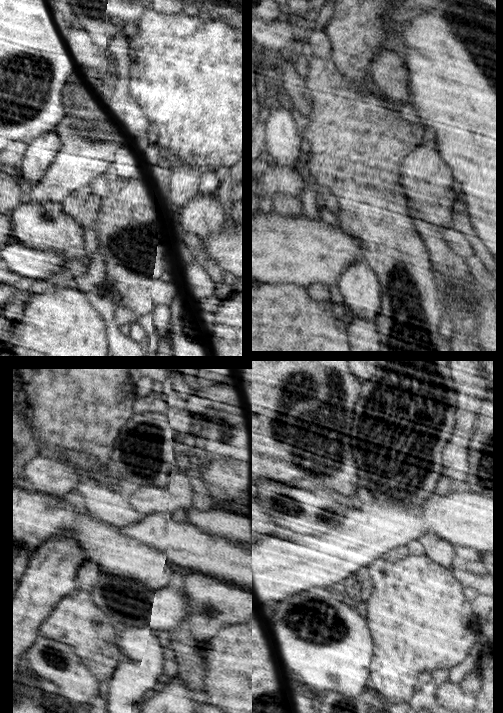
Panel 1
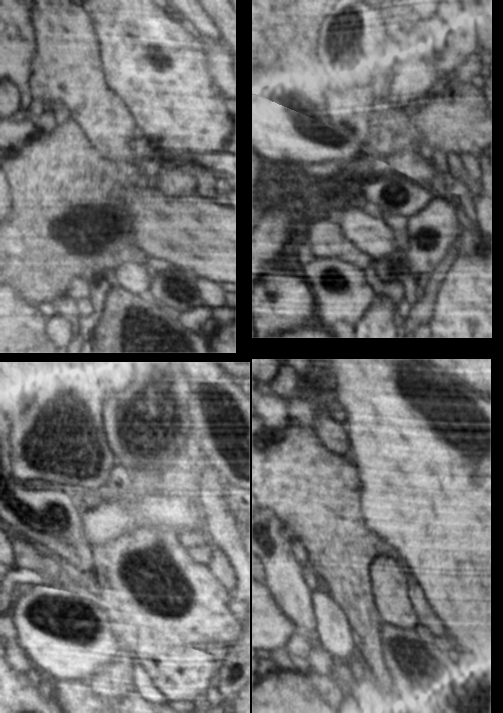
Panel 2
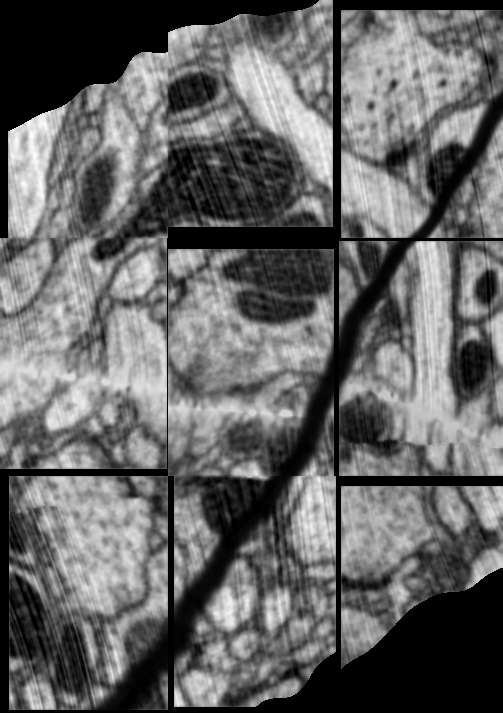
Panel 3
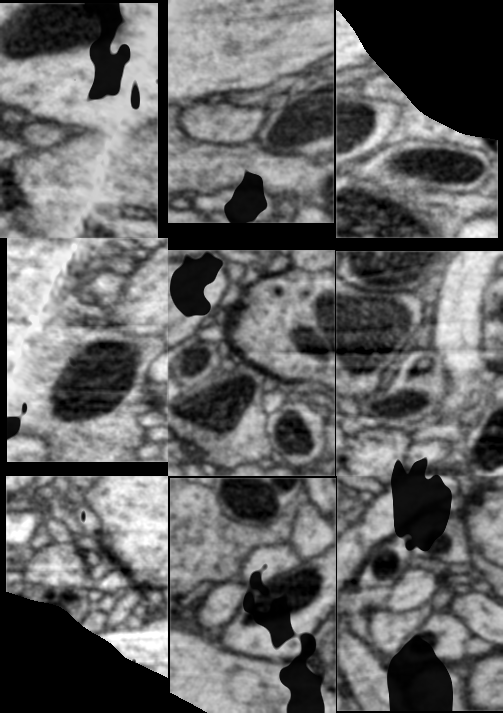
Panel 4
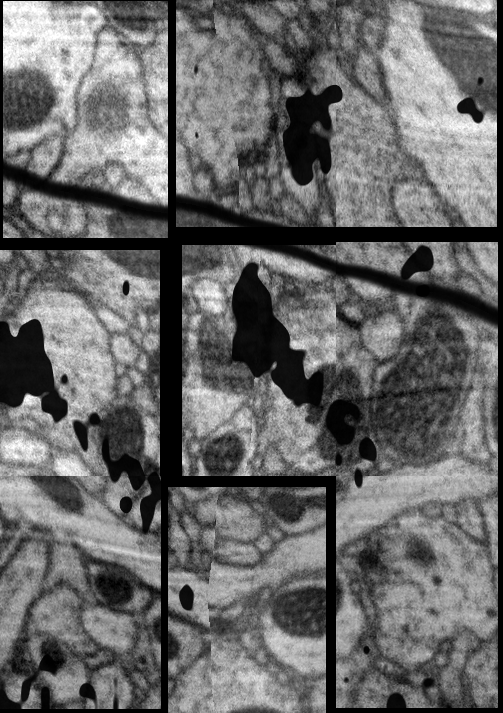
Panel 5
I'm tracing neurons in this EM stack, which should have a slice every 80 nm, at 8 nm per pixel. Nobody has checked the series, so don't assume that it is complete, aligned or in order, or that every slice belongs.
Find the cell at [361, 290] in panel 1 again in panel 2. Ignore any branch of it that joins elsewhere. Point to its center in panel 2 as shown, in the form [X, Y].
[333, 627]

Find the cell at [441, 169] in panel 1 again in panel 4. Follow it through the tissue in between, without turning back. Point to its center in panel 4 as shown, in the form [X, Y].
[224, 123]

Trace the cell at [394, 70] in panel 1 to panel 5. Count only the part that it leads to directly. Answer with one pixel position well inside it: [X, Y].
[367, 73]

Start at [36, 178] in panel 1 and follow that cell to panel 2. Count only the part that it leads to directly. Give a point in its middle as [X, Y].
[3, 100]

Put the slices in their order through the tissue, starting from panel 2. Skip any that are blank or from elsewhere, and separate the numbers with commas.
2, 4, 5, 3, 1

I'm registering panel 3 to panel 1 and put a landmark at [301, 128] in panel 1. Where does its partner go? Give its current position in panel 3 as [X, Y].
[43, 403]

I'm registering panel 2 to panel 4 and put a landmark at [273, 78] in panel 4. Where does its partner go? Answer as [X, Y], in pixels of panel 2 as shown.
[444, 620]

